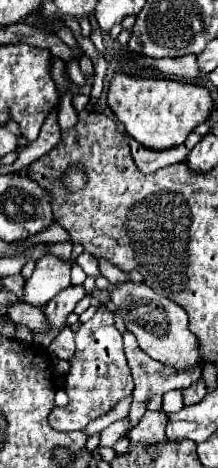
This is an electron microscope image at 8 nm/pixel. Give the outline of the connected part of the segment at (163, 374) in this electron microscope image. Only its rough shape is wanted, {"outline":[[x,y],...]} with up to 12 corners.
{"outline":[[129,330],[125,356],[135,380],[129,420],[133,428],[147,410],[147,398],[197,382],[149,358]]}

